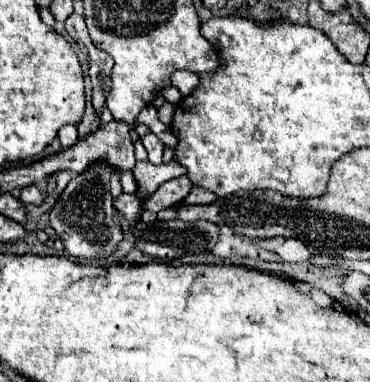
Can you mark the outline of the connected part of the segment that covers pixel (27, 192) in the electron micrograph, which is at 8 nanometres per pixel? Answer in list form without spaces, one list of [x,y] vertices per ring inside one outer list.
[[[27,186],[27,188],[21,190],[19,200],[23,204],[35,204],[35,206],[39,206],[43,202],[43,192],[37,186]]]

